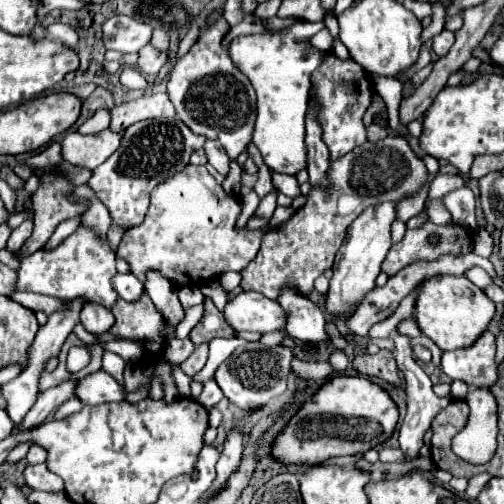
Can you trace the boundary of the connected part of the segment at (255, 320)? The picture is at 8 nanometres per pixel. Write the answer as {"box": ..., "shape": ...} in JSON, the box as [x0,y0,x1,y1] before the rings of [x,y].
{"box":[224,292,286,334],"shape":[[[242,292],[232,298],[224,308],[224,318],[236,332],[248,330],[266,334],[280,330],[286,324],[286,314],[280,304],[258,292]]]}

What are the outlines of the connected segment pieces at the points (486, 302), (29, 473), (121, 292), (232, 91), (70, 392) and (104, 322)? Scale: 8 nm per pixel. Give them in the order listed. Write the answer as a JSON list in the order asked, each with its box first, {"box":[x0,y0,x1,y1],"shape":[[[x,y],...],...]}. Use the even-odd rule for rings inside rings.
[{"box":[414,276,494,350],"shape":[[[432,276],[418,286],[414,318],[420,332],[428,336],[440,350],[456,350],[456,348],[470,346],[488,328],[488,322],[494,318],[494,302],[478,286],[474,286],[466,276]]]},{"box":[24,464,64,492],"shape":[[[34,464],[34,466],[26,466],[24,470],[24,478],[26,484],[34,490],[42,490],[42,492],[64,492],[64,482],[58,474],[50,472],[46,468],[46,464]]]},{"box":[114,274,144,302],"shape":[[[116,274],[114,288],[116,288],[118,296],[126,302],[136,302],[136,298],[140,298],[140,294],[144,294],[144,286],[134,274]]]},{"box":[168,18,256,158],"shape":[[[218,18],[200,38],[198,42],[176,62],[174,70],[170,72],[168,78],[168,96],[176,108],[178,118],[196,134],[206,136],[208,140],[218,140],[226,154],[230,158],[236,158],[238,154],[242,154],[248,144],[252,142],[252,126],[256,122],[256,94],[252,90],[252,84],[248,82],[248,78],[244,78],[244,74],[240,74],[240,70],[236,70],[236,64],[232,62],[232,58],[228,58],[228,48],[222,44],[224,38],[228,36],[230,26],[224,18]]]},{"box":[22,378,76,430],"shape":[[[70,378],[68,382],[62,382],[46,392],[40,394],[40,398],[36,400],[36,406],[32,406],[32,410],[26,414],[24,422],[22,422],[22,430],[30,430],[40,426],[42,422],[46,422],[46,418],[60,406],[64,404],[68,398],[74,396],[76,392],[76,378]]]},{"box":[80,302,112,334],"shape":[[[88,302],[80,312],[80,322],[90,334],[104,334],[112,328],[112,312],[104,306],[98,306],[94,302]]]}]

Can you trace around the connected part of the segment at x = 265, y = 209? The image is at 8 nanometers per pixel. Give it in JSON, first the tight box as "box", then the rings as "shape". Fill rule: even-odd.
{"box":[254,192,276,220],"shape":[[[270,192],[270,194],[260,202],[260,206],[256,208],[254,218],[270,220],[270,218],[272,218],[272,214],[274,214],[274,208],[276,208],[276,192]]]}

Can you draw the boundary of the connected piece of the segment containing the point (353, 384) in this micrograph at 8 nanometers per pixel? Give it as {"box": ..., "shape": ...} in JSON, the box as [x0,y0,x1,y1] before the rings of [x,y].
{"box":[272,376,398,466],"shape":[[[332,376],[314,396],[310,396],[272,444],[272,458],[282,464],[316,466],[334,456],[358,454],[376,448],[392,436],[398,420],[398,408],[390,396],[374,382],[362,376]]]}

